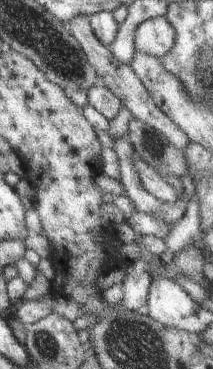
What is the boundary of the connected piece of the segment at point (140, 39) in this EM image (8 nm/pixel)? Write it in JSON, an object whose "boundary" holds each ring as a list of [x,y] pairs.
{"boundary":[[[164,17],[148,19],[136,29],[135,49],[161,58],[172,50],[175,38],[173,26]]]}

